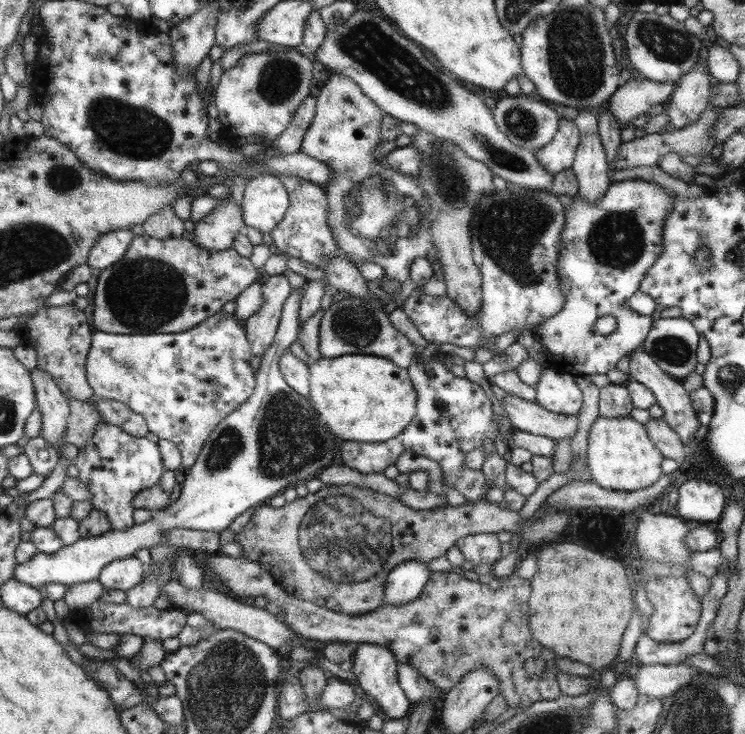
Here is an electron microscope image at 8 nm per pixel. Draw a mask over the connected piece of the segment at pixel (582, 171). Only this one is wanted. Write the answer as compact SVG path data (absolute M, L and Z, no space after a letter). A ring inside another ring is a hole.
M586 133L578 142L572 172L578 182L577 195L592 203L608 187L608 162L597 133Z

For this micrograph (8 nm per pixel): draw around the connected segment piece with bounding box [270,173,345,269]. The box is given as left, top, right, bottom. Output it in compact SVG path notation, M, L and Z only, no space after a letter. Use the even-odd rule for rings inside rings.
M277 173L276 177L285 186L286 193L289 195L290 206L286 211L285 217L271 230L272 245L278 252L285 255L294 256L309 262L315 268L322 268L324 262L330 258L344 256L340 248L336 245L331 229L327 224L327 199L326 190L323 185L309 182L291 175Z

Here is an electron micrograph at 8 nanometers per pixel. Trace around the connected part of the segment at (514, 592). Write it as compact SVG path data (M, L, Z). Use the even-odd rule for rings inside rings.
M221 554L213 556L204 564L223 582L231 597L265 596L273 602L279 610L285 613L285 623L294 633L302 639L320 640L330 643L375 643L379 646L389 647L398 664L408 664L411 668L423 675L434 687L446 692L462 680L468 672L482 666L486 668L497 681L496 693L507 705L506 709L527 708L537 701L556 700L561 694L558 686L557 672L553 654L537 644L529 634L529 598L531 594L530 581L517 577L514 572L506 573L501 578L500 587L495 590L487 588L486 581L479 584L479 578L471 582L465 578L457 578L453 571L433 571L425 583L422 593L415 600L393 606L389 603L381 604L370 613L351 616L332 610L327 610L309 601L302 601L282 591L272 576L263 570L258 563L249 562L243 558L228 558ZM541 658L545 661L542 675L530 675L523 669L525 660Z

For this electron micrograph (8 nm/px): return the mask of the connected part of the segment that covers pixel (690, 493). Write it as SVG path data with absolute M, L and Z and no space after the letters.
M703 479L686 481L677 492L677 516L692 525L714 525L726 504L726 491Z

